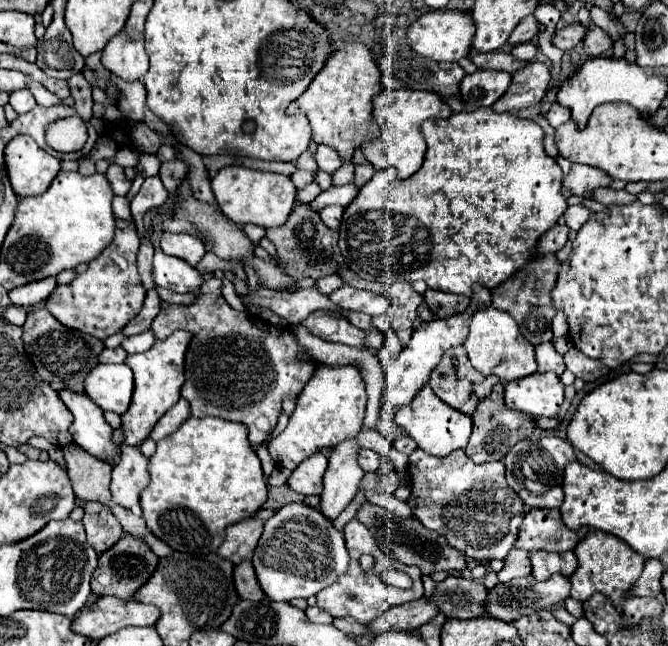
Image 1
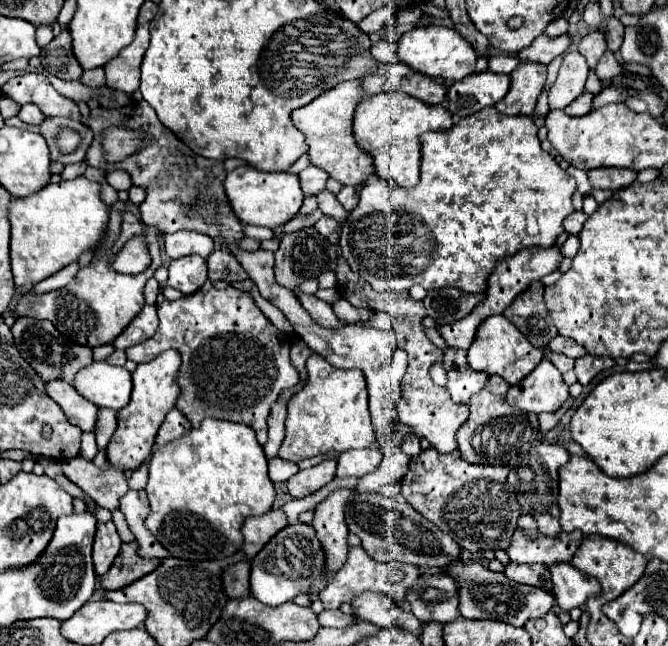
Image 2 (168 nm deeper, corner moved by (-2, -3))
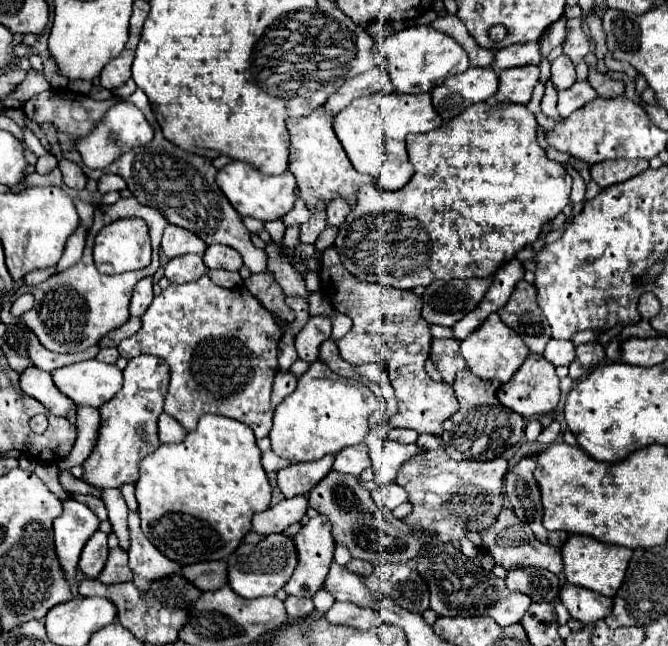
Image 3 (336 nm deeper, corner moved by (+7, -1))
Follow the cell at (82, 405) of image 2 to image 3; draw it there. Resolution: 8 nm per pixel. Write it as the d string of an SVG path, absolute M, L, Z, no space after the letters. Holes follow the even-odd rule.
M36 366L26 368L20 374L20 388L32 398L36 398L38 402L42 402L50 412L54 412L54 416L66 418L68 412L76 406L66 394L62 394L56 388L56 384L52 382L52 374Z

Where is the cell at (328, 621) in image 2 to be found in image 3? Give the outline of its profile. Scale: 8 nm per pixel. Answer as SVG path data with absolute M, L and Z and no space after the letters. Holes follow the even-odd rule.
M336 602L328 612L322 614L322 618L328 620L330 624L350 626L350 628L358 628L358 630L370 630L370 628L382 624L382 620L378 618L378 614L372 608L360 608L350 602Z

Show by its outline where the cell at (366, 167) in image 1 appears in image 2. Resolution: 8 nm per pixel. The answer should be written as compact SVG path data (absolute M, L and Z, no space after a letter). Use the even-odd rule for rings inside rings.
M343 186L343 190L337 194L337 200L347 212L351 212L359 200L359 186Z

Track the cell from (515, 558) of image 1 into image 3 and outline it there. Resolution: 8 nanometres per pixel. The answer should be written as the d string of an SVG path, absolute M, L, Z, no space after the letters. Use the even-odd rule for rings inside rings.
M518 568L506 574L506 586L528 594L534 602L554 602L560 592L560 578L540 568Z

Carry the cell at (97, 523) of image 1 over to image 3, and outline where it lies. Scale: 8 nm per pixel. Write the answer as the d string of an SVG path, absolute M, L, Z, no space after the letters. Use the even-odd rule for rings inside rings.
M96 532L84 546L82 556L80 556L80 570L88 576L88 578L98 578L98 574L102 572L104 564L108 558L108 544L106 544L106 534L104 532Z

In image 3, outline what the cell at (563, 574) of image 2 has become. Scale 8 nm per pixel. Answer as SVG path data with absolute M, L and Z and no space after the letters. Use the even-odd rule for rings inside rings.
M570 582L562 584L560 602L568 608L570 616L580 620L582 624L594 624L596 620L606 618L612 610L612 598Z

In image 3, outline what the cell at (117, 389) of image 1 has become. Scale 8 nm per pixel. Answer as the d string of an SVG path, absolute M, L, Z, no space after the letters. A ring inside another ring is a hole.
M98 360L70 364L52 372L54 384L78 406L100 408L122 388L122 370Z

